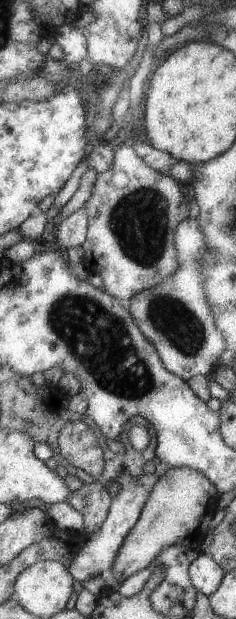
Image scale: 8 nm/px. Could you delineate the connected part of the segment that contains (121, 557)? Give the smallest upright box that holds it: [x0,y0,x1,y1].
[108,466,218,580]

